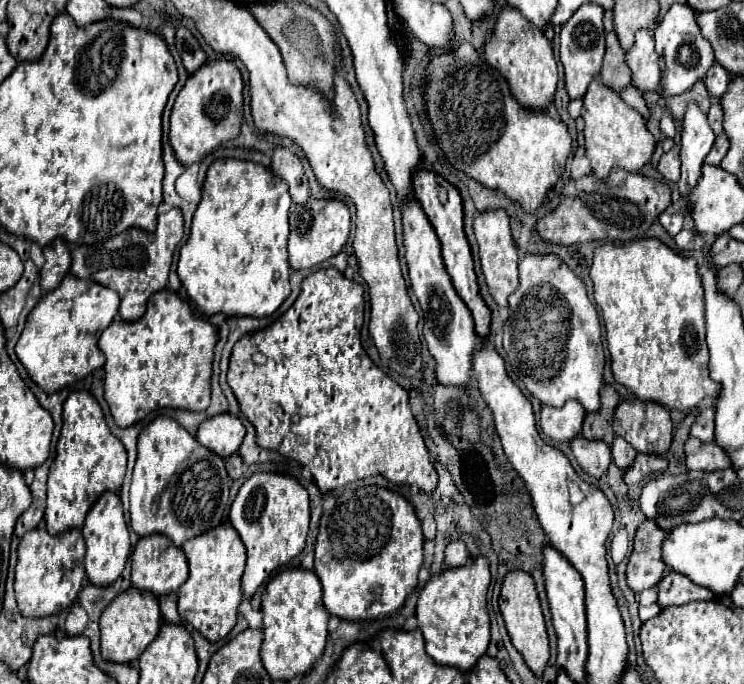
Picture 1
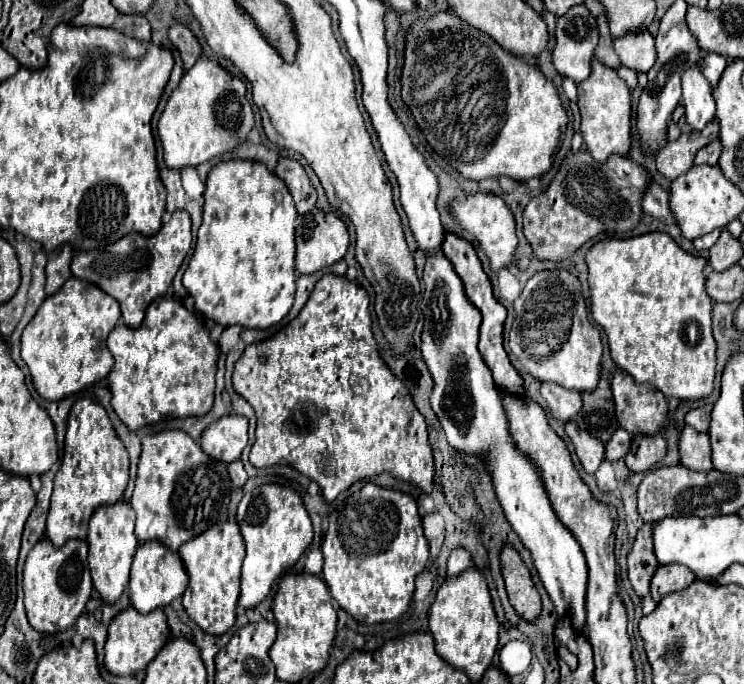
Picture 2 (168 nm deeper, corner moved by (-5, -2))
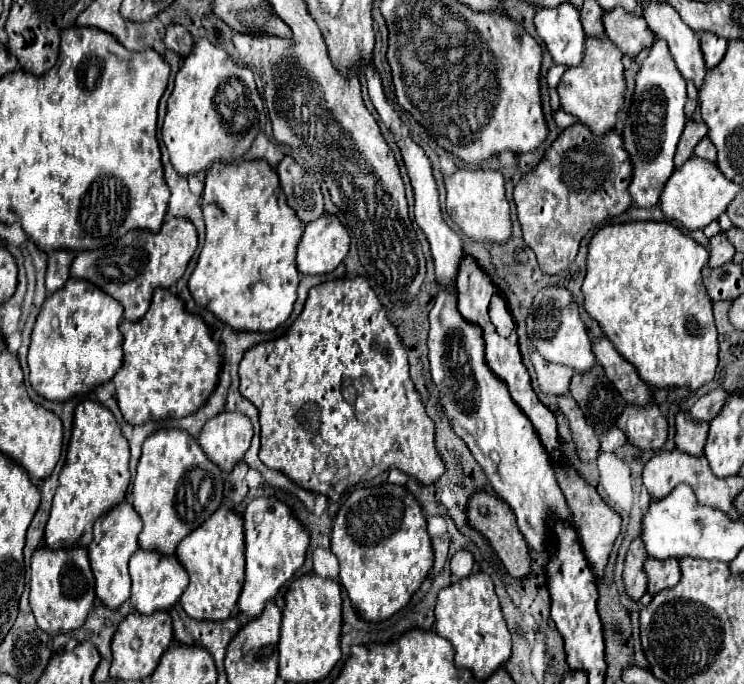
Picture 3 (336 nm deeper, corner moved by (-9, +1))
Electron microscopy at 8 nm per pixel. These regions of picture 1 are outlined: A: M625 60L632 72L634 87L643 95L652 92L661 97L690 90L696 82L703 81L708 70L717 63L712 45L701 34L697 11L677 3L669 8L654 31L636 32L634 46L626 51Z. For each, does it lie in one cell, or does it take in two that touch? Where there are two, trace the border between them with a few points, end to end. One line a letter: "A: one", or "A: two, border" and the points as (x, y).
A: two, border (653, 31), (654, 49), (659, 56), (661, 68), (663, 95)

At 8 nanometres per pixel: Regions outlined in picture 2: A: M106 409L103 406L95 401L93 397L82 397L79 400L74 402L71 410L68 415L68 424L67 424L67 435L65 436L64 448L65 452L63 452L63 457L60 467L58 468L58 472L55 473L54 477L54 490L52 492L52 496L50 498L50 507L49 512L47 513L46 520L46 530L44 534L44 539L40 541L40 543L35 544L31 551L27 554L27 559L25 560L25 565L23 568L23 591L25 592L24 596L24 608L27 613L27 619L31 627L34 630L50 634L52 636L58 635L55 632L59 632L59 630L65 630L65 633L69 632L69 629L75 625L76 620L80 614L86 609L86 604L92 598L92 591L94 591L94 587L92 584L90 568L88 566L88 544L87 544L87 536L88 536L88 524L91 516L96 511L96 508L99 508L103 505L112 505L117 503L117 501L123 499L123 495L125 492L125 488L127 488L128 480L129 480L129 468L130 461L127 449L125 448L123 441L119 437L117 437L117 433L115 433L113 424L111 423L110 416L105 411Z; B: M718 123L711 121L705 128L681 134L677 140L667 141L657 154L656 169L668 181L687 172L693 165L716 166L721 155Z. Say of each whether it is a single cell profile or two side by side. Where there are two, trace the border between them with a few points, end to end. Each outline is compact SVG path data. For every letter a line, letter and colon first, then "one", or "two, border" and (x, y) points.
A: two, border (45, 538), (55, 547), (59, 547), (72, 538), (85, 540)
B: two, border (714, 140), (706, 143), (696, 152), (693, 159), (694, 164)

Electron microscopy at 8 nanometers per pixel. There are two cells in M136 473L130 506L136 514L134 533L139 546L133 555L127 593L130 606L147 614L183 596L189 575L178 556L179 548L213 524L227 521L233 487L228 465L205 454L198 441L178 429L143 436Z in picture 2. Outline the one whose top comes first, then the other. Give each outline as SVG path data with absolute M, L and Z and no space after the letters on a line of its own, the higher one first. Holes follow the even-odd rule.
M167 429L156 434L143 436L142 450L135 480L130 506L136 514L134 526L135 537L139 543L159 541L173 553L178 553L182 544L196 539L213 524L227 521L227 508L230 503L232 482L228 473L228 465L220 460L214 460L205 454L200 443L193 440L190 434L183 430Z
M159 541L142 542L137 546L130 569L128 598L130 606L143 614L156 609L165 609L175 599L180 599L189 583L183 562L178 553L173 553Z

